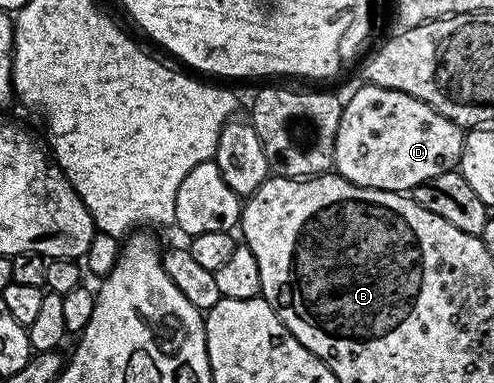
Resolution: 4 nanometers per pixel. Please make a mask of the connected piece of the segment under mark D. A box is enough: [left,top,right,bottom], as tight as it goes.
[333,83,464,193]

